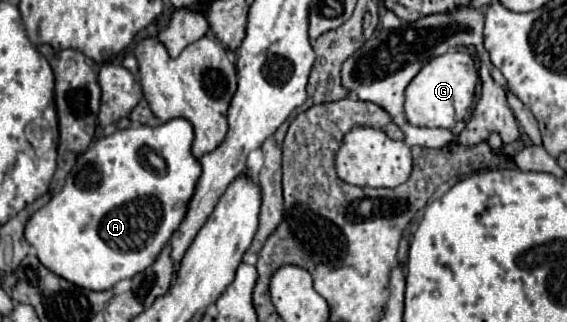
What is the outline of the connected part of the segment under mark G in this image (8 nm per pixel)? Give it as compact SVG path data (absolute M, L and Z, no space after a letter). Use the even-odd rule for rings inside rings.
M451 51L433 57L423 65L405 91L405 115L415 127L445 127L453 129L455 123L463 121L473 105L475 85L479 81L479 71L473 57L465 51Z

